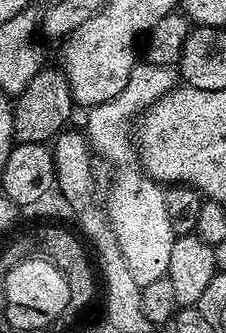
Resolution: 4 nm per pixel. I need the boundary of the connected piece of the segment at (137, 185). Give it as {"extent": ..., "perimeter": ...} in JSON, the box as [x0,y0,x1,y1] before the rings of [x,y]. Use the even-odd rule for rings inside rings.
{"extent":[86,60,178,287],"perimeter":[[[140,60],[130,72],[126,88],[118,92],[114,100],[106,100],[106,104],[98,104],[87,111],[86,137],[89,143],[108,158],[120,158],[121,164],[124,165],[108,194],[106,213],[110,229],[122,248],[122,256],[130,268],[130,273],[141,287],[167,275],[170,248],[178,235],[170,228],[170,216],[166,216],[165,187],[149,178],[139,165],[133,164],[134,146],[130,141],[130,123],[142,114],[147,106],[162,97],[166,91],[173,90],[177,84],[178,74],[173,67],[155,66]],[[131,162],[132,166],[128,166]]]}

